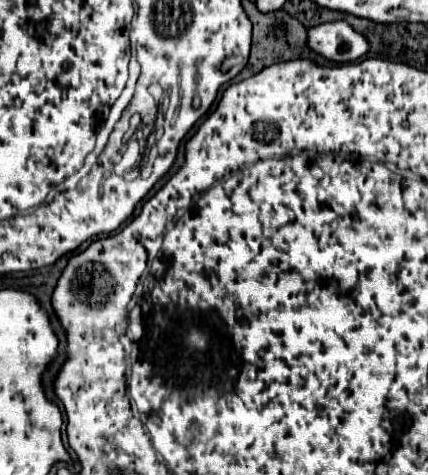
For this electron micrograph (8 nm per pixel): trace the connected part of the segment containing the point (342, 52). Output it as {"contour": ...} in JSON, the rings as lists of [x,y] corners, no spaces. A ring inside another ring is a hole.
{"contour":[[[344,20],[326,22],[308,30],[306,46],[328,62],[354,62],[368,52],[364,36],[358,36]]]}

